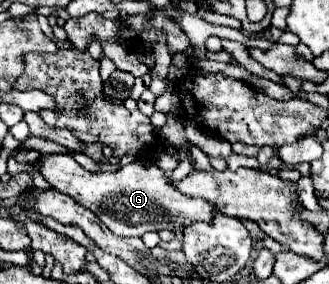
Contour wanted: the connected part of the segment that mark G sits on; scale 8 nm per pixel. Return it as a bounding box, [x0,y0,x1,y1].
[41,155,219,237]

